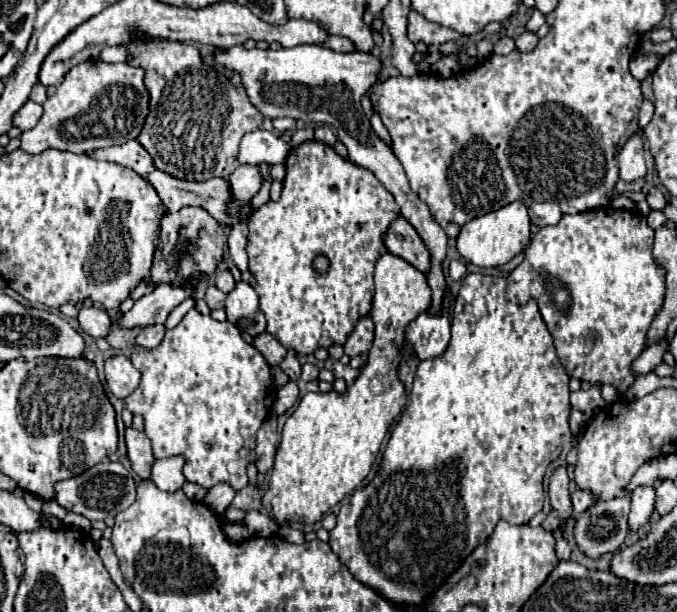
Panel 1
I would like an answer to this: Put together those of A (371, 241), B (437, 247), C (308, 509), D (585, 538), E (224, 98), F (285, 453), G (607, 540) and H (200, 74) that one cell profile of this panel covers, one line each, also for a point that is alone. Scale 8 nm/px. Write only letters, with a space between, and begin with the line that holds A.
A
B
C F
D G
E H

